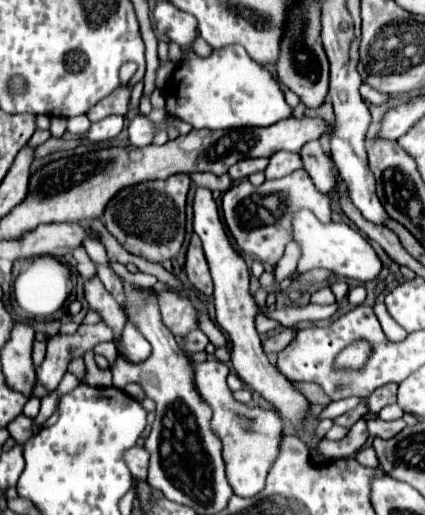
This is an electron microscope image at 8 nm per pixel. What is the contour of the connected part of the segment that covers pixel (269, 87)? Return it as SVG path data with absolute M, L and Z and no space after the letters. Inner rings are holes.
M239 45L215 49L209 57L199 57L195 51L187 51L165 83L163 95L167 113L191 123L195 129L269 127L291 115L291 107L285 103L279 83Z

